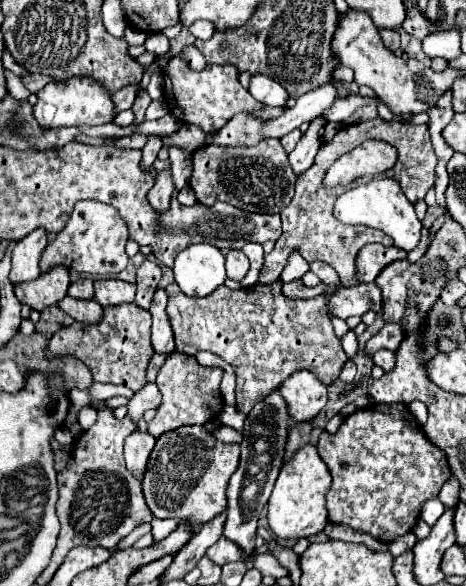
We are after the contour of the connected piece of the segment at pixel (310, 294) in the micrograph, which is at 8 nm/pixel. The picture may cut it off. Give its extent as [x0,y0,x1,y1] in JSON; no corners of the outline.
[283,280,323,298]

